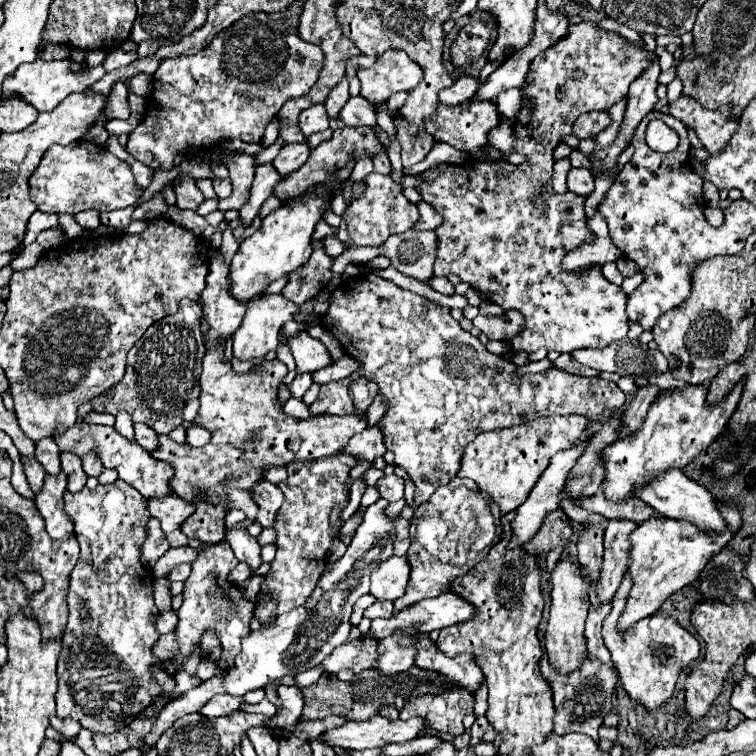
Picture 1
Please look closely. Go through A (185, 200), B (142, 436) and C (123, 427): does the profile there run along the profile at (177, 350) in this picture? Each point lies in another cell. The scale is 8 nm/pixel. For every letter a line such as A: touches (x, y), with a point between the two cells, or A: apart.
A: apart
B: touches (148, 426)
C: touches (126, 413)

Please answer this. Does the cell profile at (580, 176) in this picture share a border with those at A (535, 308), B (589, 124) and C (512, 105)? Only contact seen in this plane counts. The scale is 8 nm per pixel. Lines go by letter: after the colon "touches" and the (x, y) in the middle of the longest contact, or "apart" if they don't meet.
A: touches (576, 194)
B: apart
C: apart

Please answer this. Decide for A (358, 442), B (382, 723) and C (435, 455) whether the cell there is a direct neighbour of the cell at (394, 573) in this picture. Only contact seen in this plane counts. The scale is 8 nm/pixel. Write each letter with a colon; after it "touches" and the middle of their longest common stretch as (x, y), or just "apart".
A: apart
B: apart
C: apart

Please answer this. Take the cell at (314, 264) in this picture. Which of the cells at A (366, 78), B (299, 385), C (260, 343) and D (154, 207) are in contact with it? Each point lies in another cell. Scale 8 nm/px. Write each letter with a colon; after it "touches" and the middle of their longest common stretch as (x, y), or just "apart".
A: apart
B: apart
C: touches (304, 302)
D: apart

